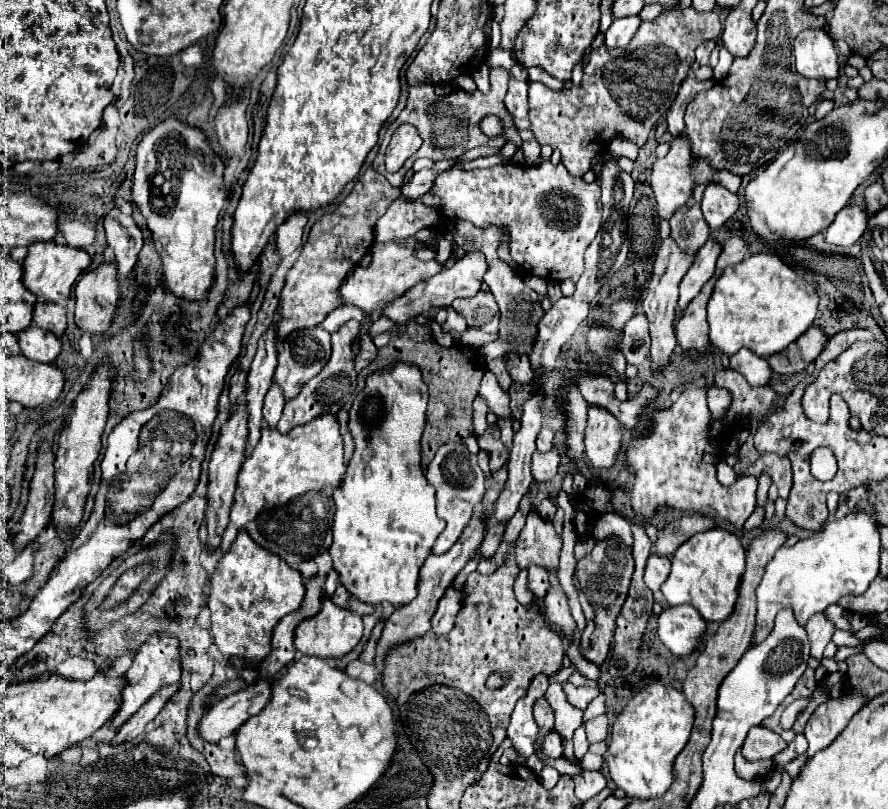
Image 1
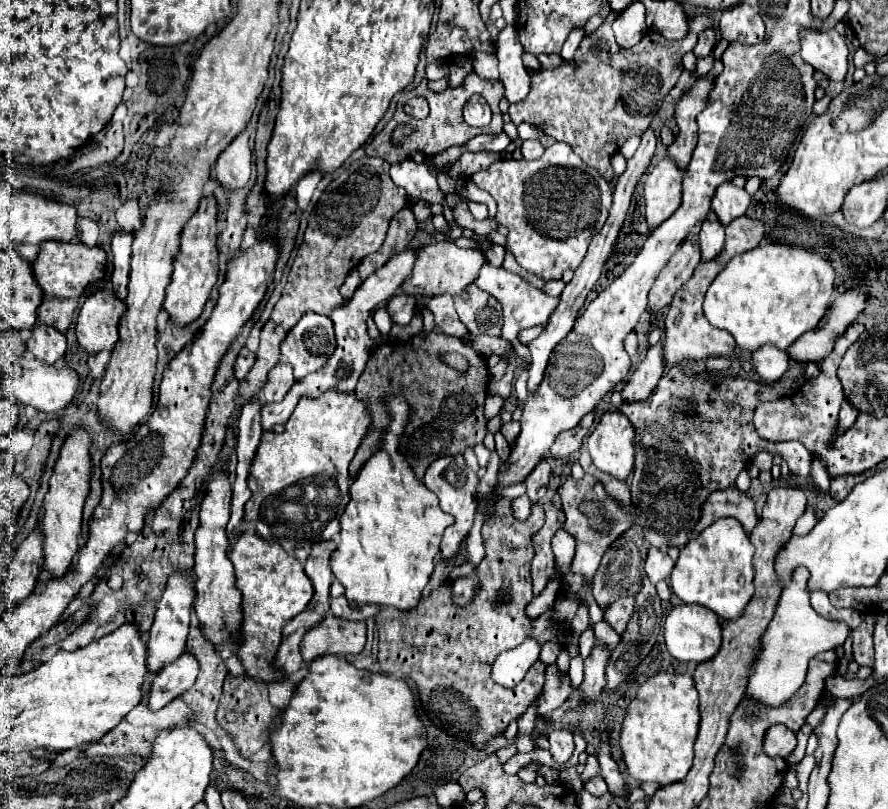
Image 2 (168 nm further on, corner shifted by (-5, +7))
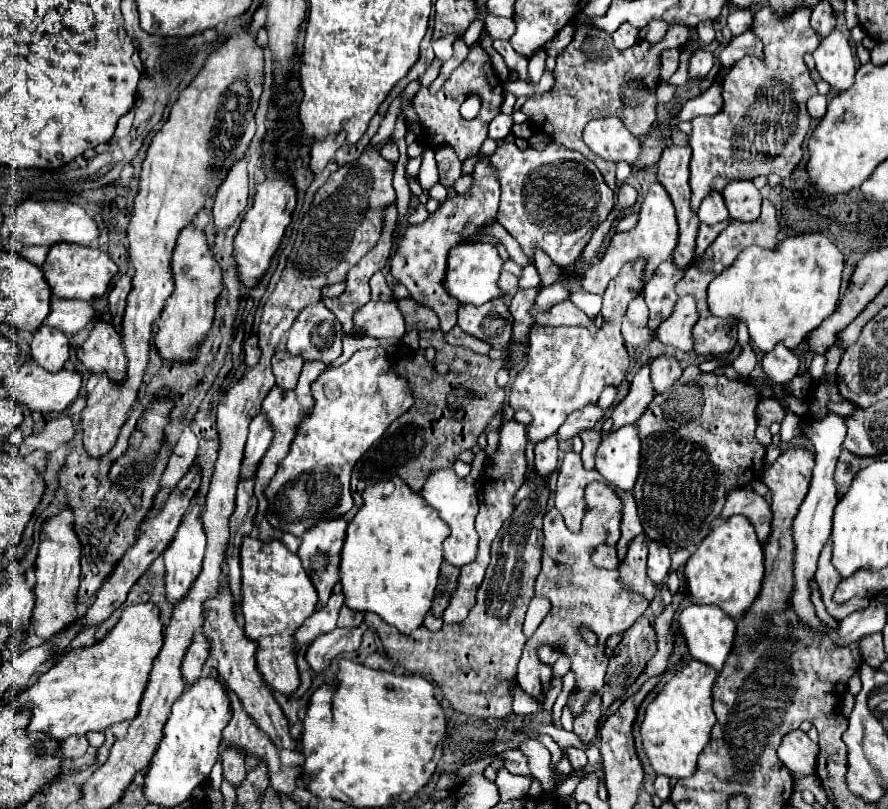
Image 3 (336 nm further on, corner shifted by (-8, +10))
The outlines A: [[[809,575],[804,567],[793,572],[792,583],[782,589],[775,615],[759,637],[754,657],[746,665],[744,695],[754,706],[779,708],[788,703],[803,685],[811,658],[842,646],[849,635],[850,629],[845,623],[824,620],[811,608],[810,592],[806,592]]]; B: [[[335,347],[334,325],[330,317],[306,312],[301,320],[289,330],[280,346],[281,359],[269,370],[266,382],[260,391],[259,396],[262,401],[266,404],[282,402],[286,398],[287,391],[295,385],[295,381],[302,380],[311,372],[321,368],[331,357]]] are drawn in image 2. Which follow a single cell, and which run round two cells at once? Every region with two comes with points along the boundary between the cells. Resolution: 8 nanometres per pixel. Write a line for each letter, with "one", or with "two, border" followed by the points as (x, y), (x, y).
A: one
B: two, border (281, 358), (292, 368), (293, 377), (296, 380)

